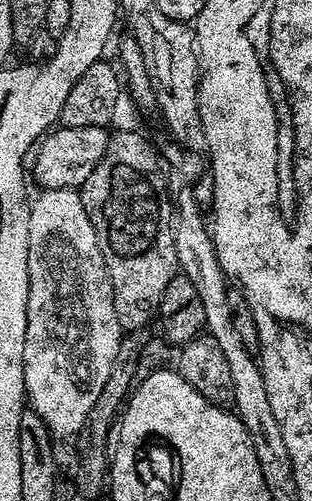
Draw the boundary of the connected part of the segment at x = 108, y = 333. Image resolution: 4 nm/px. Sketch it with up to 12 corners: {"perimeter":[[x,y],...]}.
{"perimeter":[[80,194],[29,207],[28,406],[83,429],[123,332]]}

